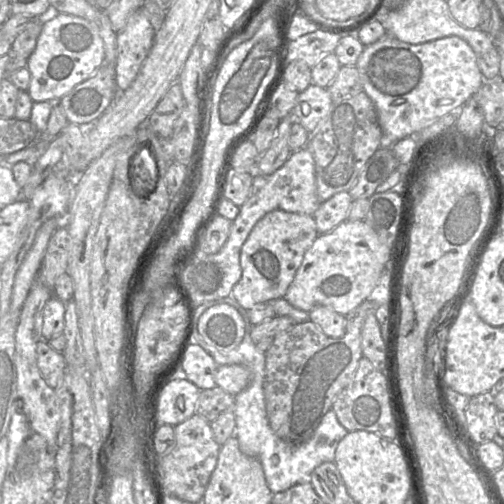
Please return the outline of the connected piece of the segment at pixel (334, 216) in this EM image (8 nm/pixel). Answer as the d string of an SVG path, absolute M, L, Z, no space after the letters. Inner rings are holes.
M341 191L321 202L312 214L319 233L331 231L348 217L353 199L348 191Z

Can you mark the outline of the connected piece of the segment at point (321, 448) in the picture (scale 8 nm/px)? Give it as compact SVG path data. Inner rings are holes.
M330 408L322 417L312 436L302 444L291 445L280 439L275 433L266 434L266 440L274 450L273 457L262 460L262 468L266 483L273 494L285 491L298 483L310 482L312 471L321 463L335 459L335 451L339 441L348 433Z

